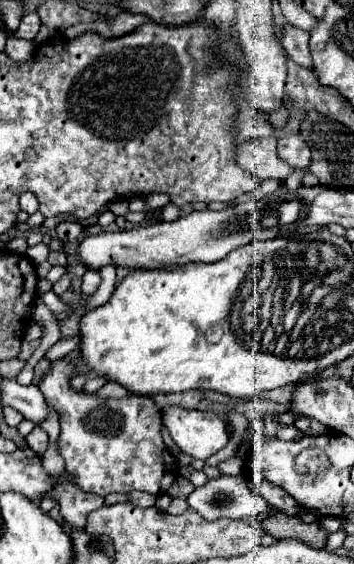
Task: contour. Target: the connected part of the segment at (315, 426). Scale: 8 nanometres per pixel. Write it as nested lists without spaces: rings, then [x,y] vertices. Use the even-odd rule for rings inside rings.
[[[299,417],[297,419],[297,423],[293,425],[293,427],[297,427],[301,433],[305,433],[305,435],[311,435],[311,437],[317,437],[317,435],[325,435],[323,431],[325,431],[325,425],[321,425],[319,421],[315,421],[315,419],[311,419],[313,423],[311,425],[307,425],[307,423],[303,423],[307,417]]]

